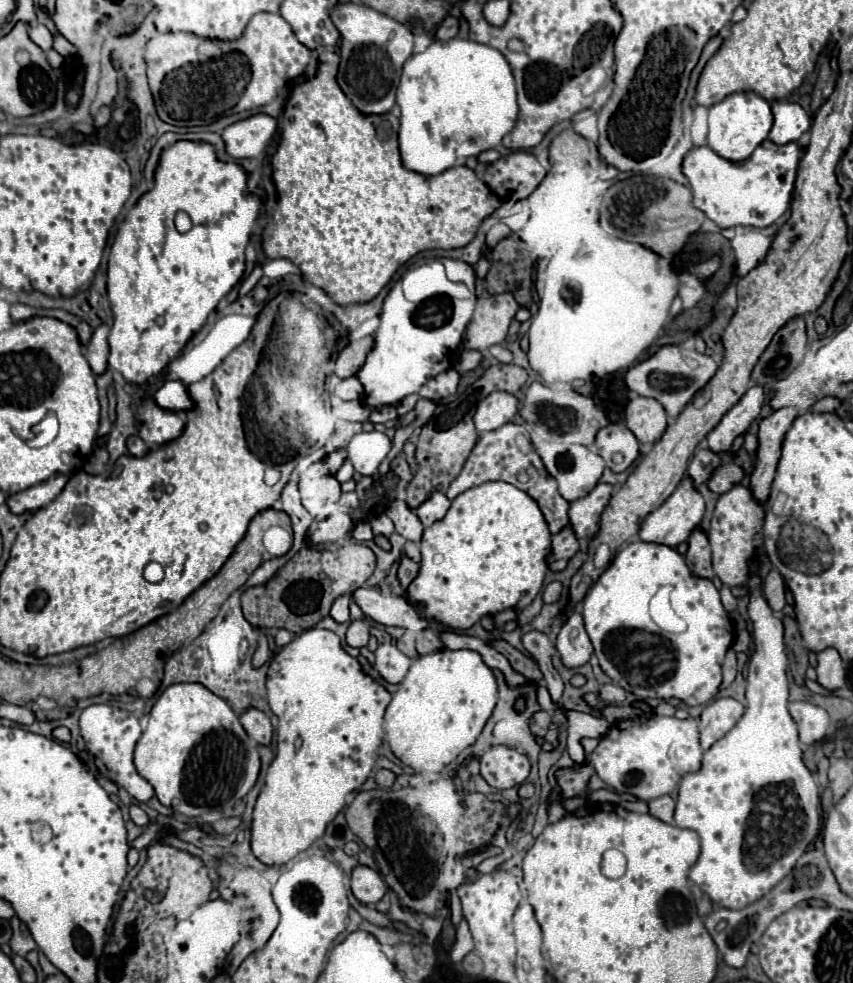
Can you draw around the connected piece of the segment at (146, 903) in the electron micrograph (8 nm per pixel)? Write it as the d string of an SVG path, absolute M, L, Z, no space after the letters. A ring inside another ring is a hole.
M152 844L148 846L148 860L132 880L130 890L126 892L120 912L116 916L114 926L122 924L152 924L164 918L174 918L176 914L188 914L208 902L212 892L212 880L208 876L208 868L194 856L180 852L172 846ZM180 904L188 904L182 908Z

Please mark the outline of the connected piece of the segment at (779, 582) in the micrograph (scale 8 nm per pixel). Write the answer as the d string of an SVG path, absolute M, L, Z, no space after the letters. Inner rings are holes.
M770 570L768 576L764 578L764 596L770 604L772 610L782 610L786 606L786 590L784 590L784 580L776 570Z

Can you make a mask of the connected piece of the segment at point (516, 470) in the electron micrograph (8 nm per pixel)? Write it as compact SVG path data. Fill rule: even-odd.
M508 422L508 424L504 424L504 426L500 426L492 432L480 434L472 454L468 456L468 460L466 460L462 472L458 474L458 478L450 484L446 496L450 500L454 500L458 494L466 492L468 488L480 486L480 484L490 482L490 480L502 480L502 482L508 482L508 484L528 492L536 500L536 504L540 506L540 510L546 518L546 524L550 528L550 534L558 534L562 528L568 526L568 506L570 504L558 494L556 480L546 472L546 468L542 464L542 458L534 450L534 446L530 442L530 436L524 430L524 426L516 426L516 424Z

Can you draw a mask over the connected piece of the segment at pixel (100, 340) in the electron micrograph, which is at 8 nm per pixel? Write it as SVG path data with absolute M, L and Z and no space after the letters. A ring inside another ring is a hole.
M98 326L86 346L86 360L94 374L102 374L108 368L108 332L110 326Z

